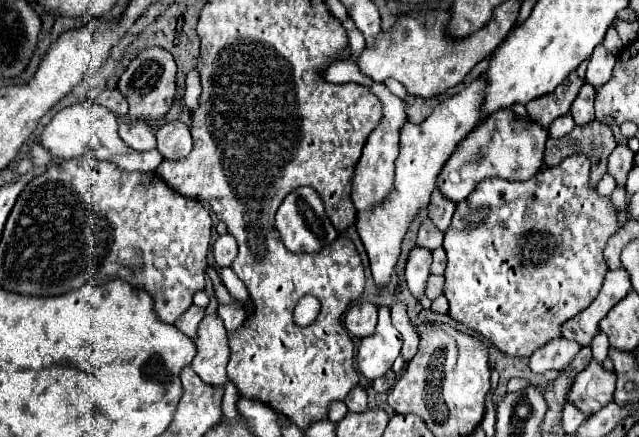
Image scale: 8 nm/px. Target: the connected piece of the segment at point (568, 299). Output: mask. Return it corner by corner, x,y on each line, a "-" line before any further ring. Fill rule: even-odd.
574,154
562,160
558,166
546,166
544,170
538,172
538,176
530,180
482,180
482,184
478,184
478,188
466,200
462,200
462,204
456,204
456,212
452,216
450,228
444,234
444,250
448,258
446,272
444,272
444,294
450,302
450,316
460,324
486,336
488,340
492,340
500,352
508,356
530,356
542,344
558,338
560,326
594,302
594,298
602,288
604,276
608,272
602,252
616,228
618,228
618,212
614,210
612,200
608,196
600,196
590,186
590,158
586,154

